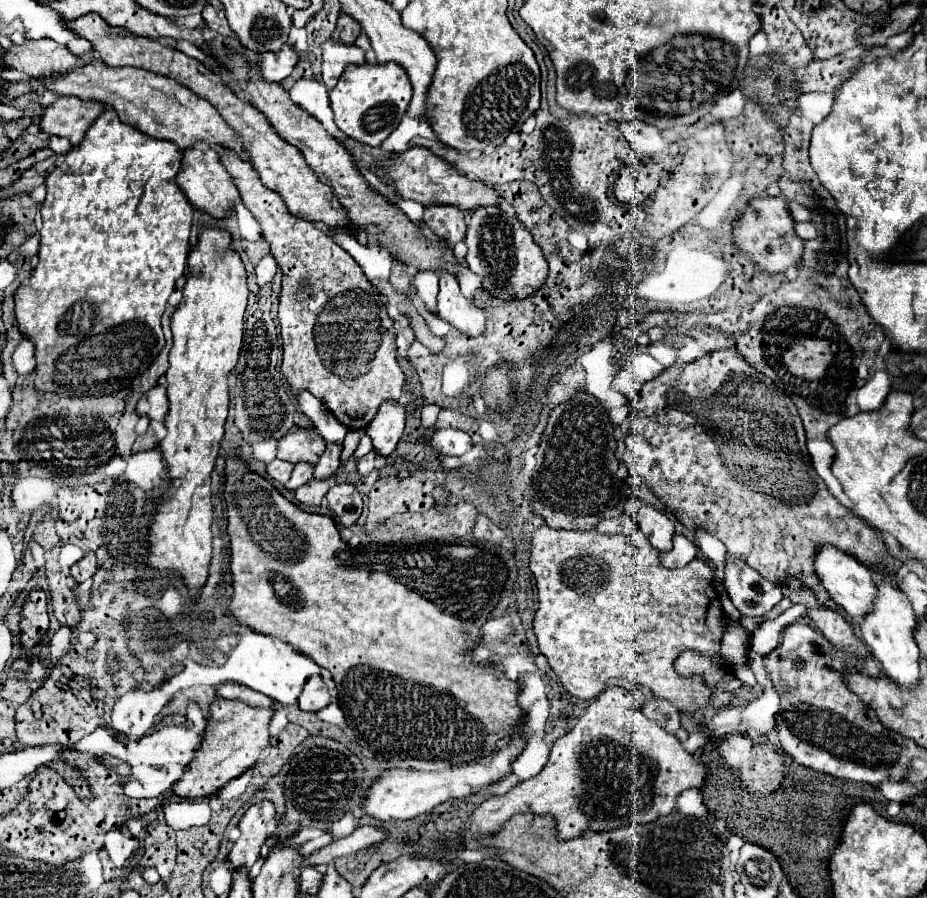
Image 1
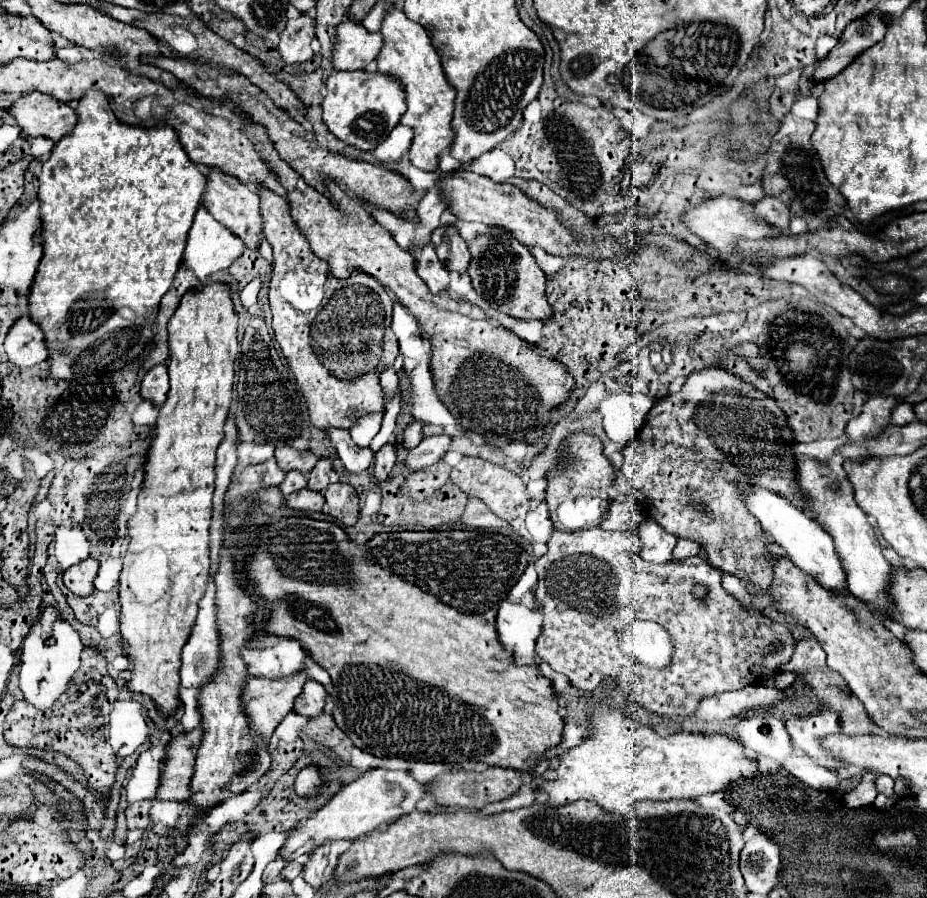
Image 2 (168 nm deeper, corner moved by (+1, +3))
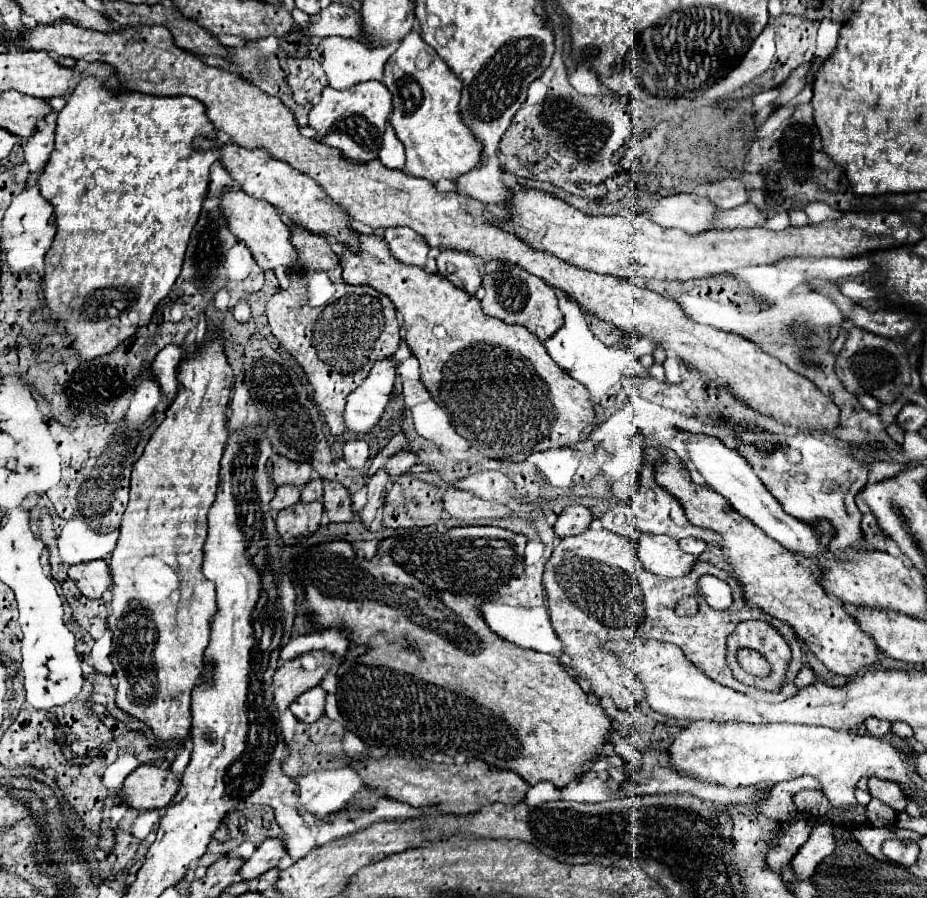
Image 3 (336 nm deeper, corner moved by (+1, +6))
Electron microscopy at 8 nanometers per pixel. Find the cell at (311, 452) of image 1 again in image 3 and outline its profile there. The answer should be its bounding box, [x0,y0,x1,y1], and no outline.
[272,456,312,486]

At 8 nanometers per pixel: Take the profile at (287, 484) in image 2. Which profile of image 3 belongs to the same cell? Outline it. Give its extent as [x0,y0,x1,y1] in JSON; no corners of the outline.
[270,486,300,512]

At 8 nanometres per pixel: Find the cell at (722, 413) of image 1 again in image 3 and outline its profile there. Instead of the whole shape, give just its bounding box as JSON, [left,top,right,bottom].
[632,448,718,544]

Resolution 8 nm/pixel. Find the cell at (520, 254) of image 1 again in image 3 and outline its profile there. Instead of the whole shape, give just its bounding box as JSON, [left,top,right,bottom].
[482,262,564,340]

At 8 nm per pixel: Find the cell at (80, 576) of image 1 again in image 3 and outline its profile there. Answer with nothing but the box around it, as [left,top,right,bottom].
[68,560,112,600]

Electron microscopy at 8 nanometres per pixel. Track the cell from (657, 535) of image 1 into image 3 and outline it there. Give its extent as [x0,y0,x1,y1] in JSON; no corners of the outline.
[640,534,698,578]

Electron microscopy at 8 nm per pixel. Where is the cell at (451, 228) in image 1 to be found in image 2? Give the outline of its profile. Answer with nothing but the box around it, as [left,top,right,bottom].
[432,225,472,271]

